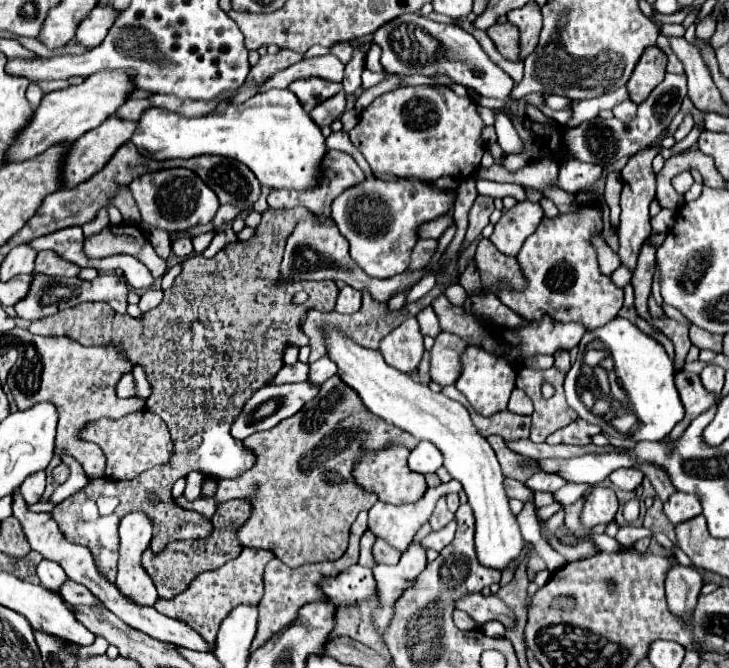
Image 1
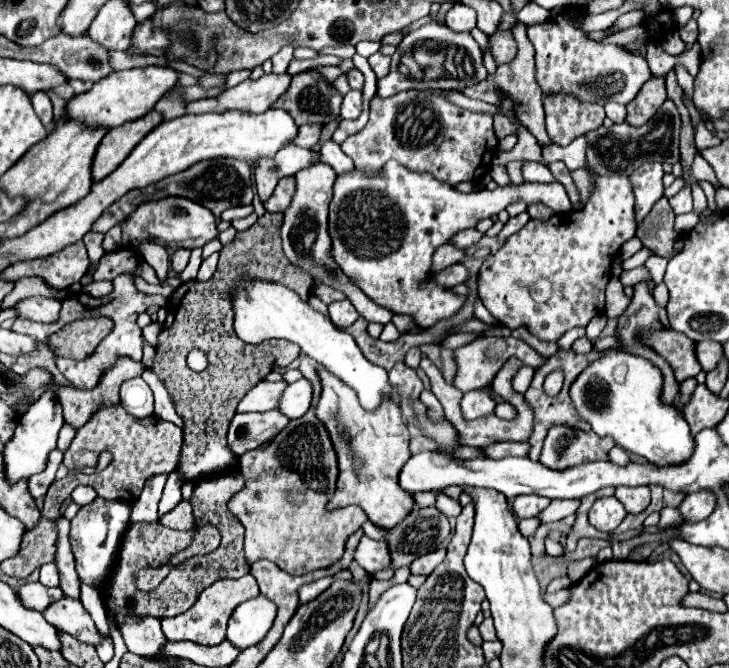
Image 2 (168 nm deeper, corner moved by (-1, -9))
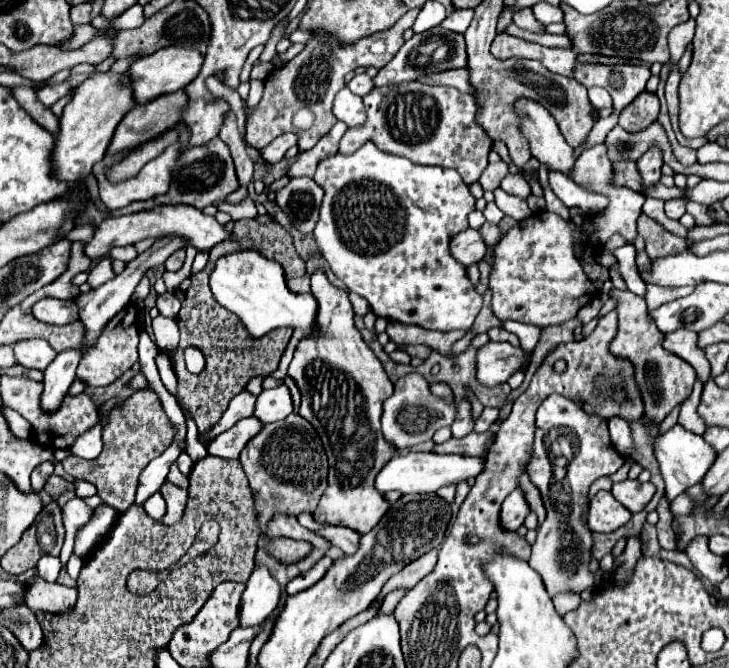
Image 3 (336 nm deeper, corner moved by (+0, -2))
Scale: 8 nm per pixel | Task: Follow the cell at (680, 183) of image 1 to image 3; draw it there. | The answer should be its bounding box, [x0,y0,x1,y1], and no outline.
[666,199,686,219]

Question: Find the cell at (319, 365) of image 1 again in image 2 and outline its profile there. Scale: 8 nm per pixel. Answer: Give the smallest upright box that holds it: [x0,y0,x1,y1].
[277,378,311,420]

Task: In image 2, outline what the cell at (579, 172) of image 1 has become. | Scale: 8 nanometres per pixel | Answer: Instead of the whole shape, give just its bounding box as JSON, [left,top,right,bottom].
[329,160,571,328]

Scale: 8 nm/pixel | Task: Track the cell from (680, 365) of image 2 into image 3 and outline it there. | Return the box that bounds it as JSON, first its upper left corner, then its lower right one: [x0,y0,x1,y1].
[608,289,696,423]

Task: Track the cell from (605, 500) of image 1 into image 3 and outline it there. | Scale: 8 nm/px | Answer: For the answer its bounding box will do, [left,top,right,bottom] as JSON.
[588,491,632,533]

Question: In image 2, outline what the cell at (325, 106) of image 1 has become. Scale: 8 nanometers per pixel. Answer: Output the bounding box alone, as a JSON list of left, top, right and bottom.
[293,124,323,148]

